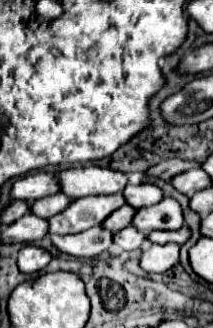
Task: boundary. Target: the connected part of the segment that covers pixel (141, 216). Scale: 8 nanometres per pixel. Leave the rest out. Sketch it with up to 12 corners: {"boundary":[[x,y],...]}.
{"boundary":[[171,197],[137,209],[131,225],[141,233],[183,227]]}

